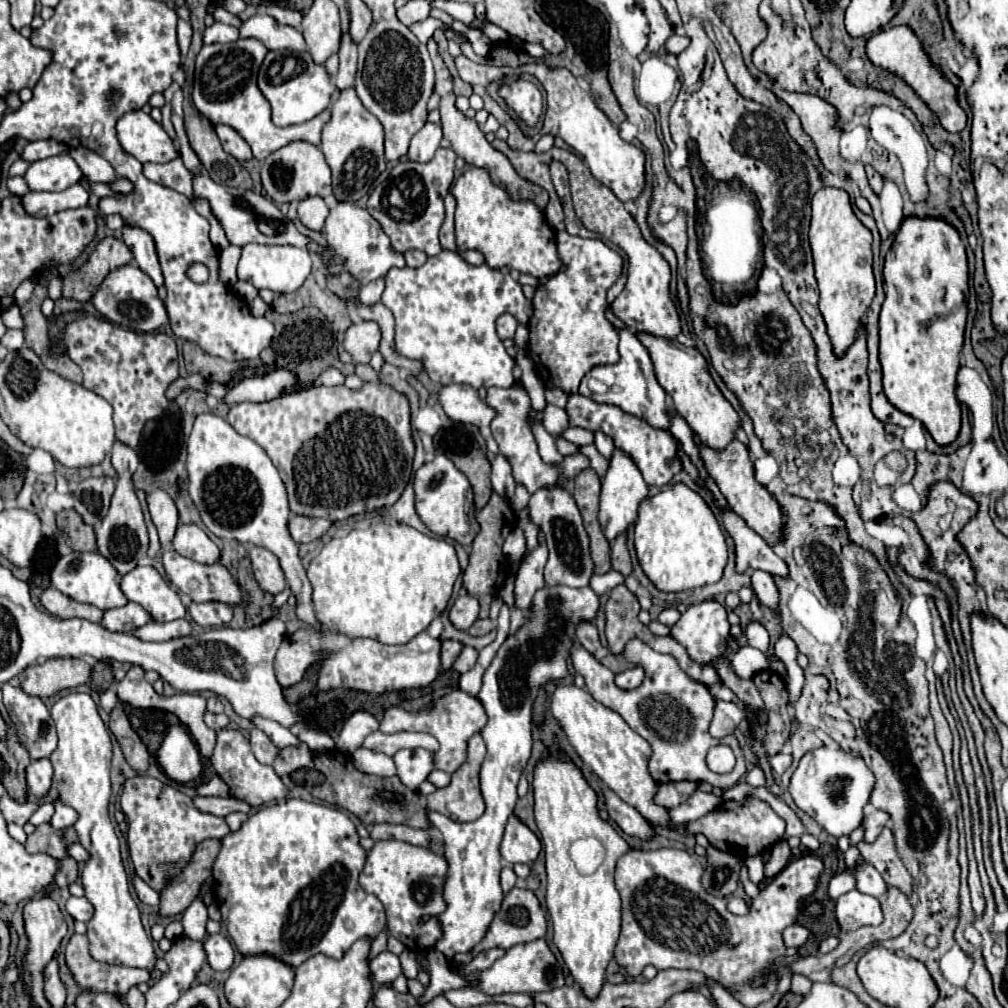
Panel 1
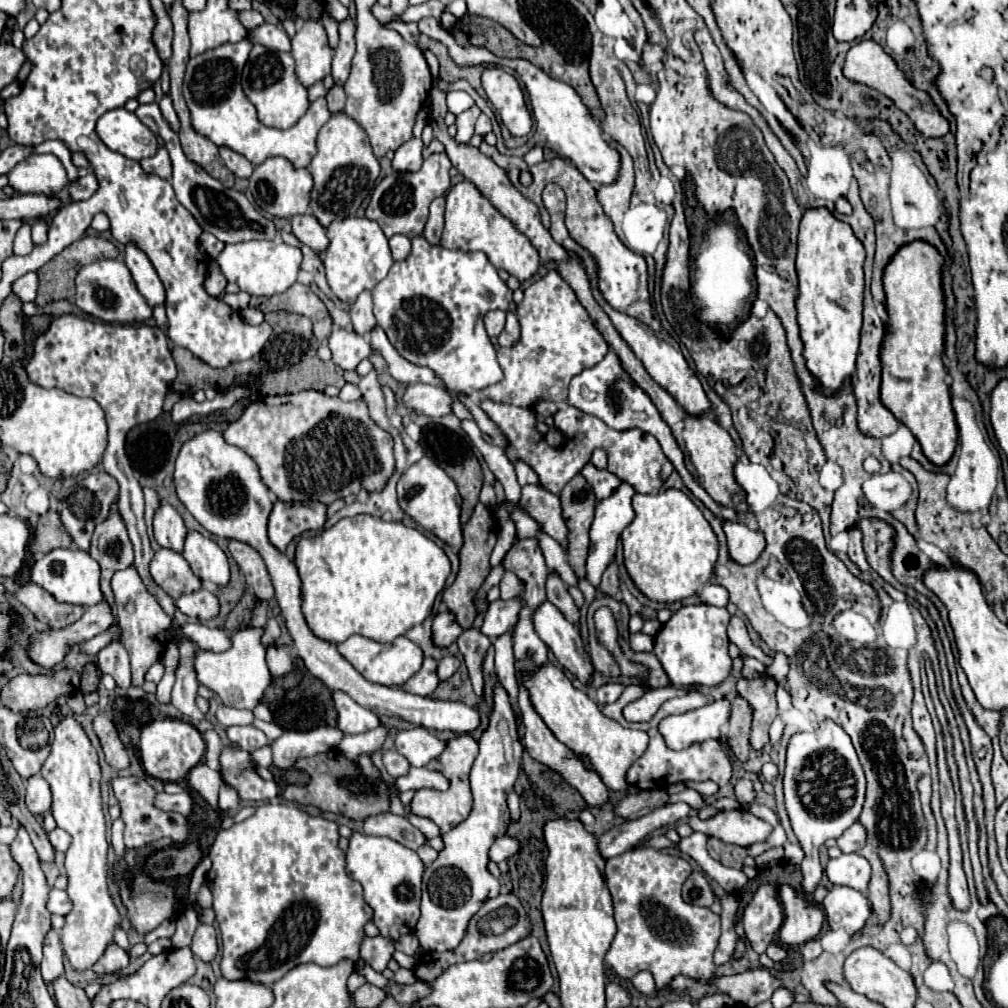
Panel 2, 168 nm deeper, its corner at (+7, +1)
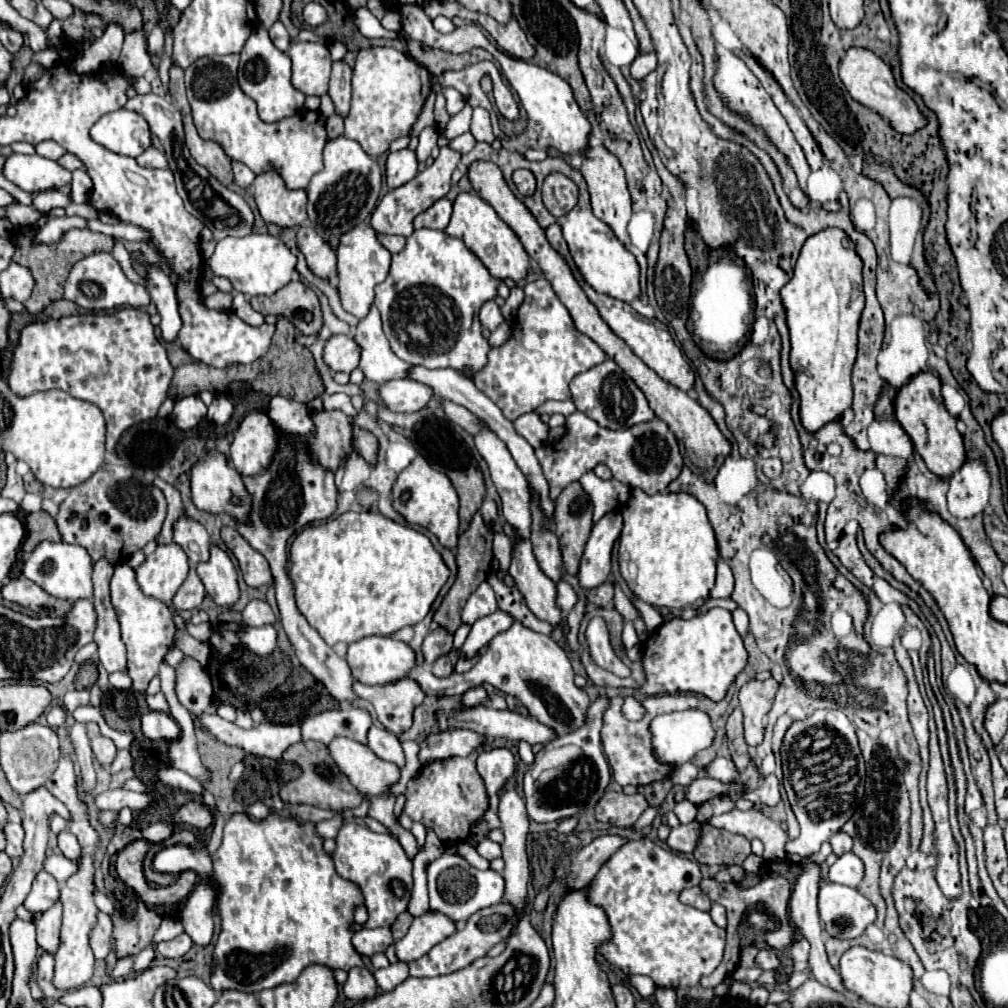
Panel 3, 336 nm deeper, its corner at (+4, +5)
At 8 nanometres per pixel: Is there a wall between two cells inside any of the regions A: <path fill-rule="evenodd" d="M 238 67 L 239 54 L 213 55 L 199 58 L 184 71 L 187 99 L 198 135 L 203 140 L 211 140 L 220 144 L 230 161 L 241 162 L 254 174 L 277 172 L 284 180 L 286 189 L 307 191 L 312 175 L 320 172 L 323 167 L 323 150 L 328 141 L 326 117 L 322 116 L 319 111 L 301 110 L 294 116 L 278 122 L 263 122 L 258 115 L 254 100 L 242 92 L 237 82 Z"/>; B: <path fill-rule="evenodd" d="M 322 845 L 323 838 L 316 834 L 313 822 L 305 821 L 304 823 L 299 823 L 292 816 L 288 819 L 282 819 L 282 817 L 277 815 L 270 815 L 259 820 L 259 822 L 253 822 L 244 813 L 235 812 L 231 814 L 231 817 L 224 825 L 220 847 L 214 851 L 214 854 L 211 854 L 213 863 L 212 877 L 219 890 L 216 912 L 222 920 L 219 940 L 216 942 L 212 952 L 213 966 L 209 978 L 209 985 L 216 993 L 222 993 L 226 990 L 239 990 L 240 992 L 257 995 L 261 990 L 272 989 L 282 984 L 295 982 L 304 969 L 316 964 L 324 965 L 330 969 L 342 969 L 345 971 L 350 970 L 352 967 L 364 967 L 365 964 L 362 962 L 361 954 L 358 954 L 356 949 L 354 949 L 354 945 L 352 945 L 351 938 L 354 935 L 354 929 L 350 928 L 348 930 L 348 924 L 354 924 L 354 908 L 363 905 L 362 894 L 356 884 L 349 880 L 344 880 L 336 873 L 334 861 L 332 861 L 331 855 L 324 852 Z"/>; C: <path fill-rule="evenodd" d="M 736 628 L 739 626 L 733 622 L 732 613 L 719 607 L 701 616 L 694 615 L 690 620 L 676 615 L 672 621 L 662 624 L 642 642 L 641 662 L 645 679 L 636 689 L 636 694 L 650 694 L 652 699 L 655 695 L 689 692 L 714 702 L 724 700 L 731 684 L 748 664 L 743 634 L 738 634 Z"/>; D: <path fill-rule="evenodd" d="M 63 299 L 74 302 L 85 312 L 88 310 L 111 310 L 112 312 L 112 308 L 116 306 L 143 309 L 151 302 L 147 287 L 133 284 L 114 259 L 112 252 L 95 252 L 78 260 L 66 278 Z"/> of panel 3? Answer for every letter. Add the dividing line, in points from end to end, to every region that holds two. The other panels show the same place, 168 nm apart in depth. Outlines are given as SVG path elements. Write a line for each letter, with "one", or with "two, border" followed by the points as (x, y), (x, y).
A: one
B: one
C: one
D: one

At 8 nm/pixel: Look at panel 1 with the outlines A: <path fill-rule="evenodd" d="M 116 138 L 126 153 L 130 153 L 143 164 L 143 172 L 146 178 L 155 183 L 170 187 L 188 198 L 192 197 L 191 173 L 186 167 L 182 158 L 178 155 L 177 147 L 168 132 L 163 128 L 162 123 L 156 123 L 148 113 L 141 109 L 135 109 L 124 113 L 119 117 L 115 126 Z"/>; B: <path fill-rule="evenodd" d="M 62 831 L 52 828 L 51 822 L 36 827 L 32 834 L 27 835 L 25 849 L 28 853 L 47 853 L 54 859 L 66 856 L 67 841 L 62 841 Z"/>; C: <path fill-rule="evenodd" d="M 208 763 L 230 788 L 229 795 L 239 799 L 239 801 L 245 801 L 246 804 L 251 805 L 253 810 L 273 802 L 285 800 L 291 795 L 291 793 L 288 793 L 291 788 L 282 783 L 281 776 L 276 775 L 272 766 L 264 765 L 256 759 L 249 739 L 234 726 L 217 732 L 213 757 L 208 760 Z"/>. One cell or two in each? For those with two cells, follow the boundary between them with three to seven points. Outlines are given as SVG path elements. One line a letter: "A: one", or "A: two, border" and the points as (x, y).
A: two, border (177, 155), (165, 162), (146, 161), (143, 164)
B: one
C: one

